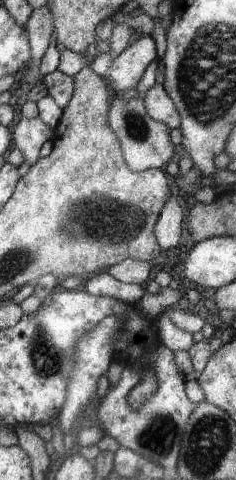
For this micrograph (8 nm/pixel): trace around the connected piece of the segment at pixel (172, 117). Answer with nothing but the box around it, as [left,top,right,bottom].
[142,82,179,130]

